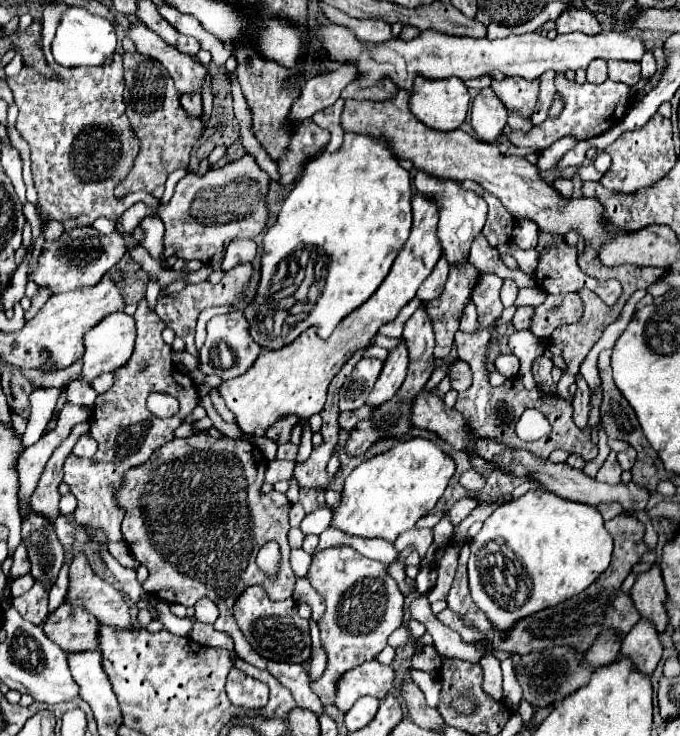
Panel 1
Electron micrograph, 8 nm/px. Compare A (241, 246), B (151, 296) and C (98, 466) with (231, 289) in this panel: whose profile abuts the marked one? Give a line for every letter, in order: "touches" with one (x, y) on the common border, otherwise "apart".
A: touches (236, 265)
B: touches (156, 303)
C: touches (160, 318)

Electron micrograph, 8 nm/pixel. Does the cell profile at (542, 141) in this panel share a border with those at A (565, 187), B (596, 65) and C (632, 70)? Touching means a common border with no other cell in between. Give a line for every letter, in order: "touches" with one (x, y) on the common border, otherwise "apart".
A: apart
B: touches (596, 83)
C: touches (620, 81)

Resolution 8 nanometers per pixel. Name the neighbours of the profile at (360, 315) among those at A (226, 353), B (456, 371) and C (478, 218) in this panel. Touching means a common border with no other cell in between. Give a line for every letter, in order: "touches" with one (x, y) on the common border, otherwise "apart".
A: touches (246, 371)
B: apart
C: touches (438, 217)

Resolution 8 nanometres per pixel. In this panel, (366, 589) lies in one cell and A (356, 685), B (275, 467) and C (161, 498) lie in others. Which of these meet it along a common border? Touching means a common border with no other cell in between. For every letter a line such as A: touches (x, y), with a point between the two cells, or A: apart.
A: touches (346, 672)
B: apart
C: touches (314, 693)

